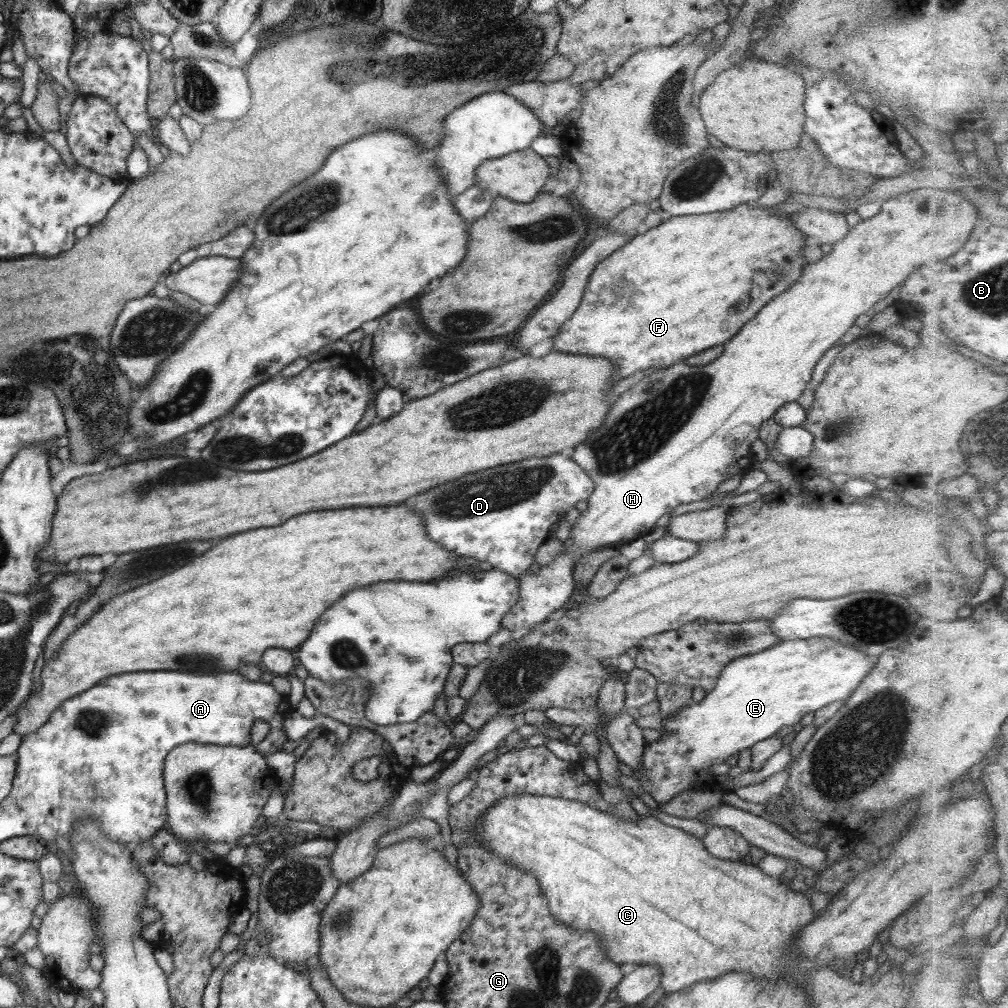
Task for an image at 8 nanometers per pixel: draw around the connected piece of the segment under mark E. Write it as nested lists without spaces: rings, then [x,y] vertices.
[[[825,636],[785,640],[751,656],[739,656],[721,669],[715,687],[701,701],[691,702],[663,717],[661,738],[644,745],[640,772],[633,772],[632,777],[639,781],[643,792],[649,794],[657,805],[669,802],[673,796],[681,794],[681,790],[720,791],[714,774],[709,772],[710,766],[722,764],[727,756],[750,749],[756,743],[774,736],[783,726],[795,726],[797,722],[806,721],[815,710],[830,702],[848,698],[859,686],[861,679],[872,670],[874,660],[857,648],[839,644],[837,640]]]

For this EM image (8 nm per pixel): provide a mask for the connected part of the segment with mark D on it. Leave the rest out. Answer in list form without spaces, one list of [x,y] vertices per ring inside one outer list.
[[[560,453],[518,460],[513,464],[503,464],[475,472],[447,484],[439,484],[427,492],[421,492],[405,502],[405,508],[419,514],[429,540],[437,542],[443,550],[452,554],[474,559],[482,566],[503,571],[512,577],[527,573],[534,560],[535,552],[547,540],[551,524],[560,520],[565,512],[579,500],[588,500],[593,491],[593,482],[575,461]]]

